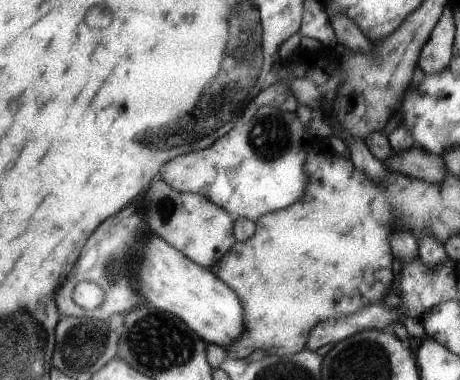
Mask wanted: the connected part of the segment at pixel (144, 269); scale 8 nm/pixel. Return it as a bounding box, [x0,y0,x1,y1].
[136,233,247,347]

